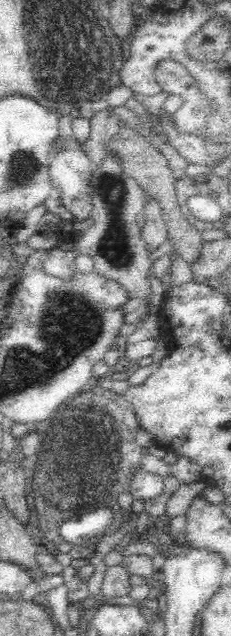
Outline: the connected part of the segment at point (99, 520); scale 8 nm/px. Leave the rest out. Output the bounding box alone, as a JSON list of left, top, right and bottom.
[60,509,112,545]

